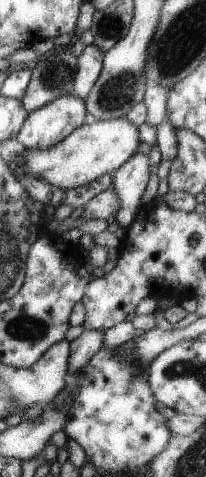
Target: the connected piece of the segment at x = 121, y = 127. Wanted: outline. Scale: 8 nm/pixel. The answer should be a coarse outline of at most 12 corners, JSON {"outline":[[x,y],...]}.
{"outline":[[125,118],[82,124],[43,151],[33,177],[61,190],[115,172],[137,152]]}

